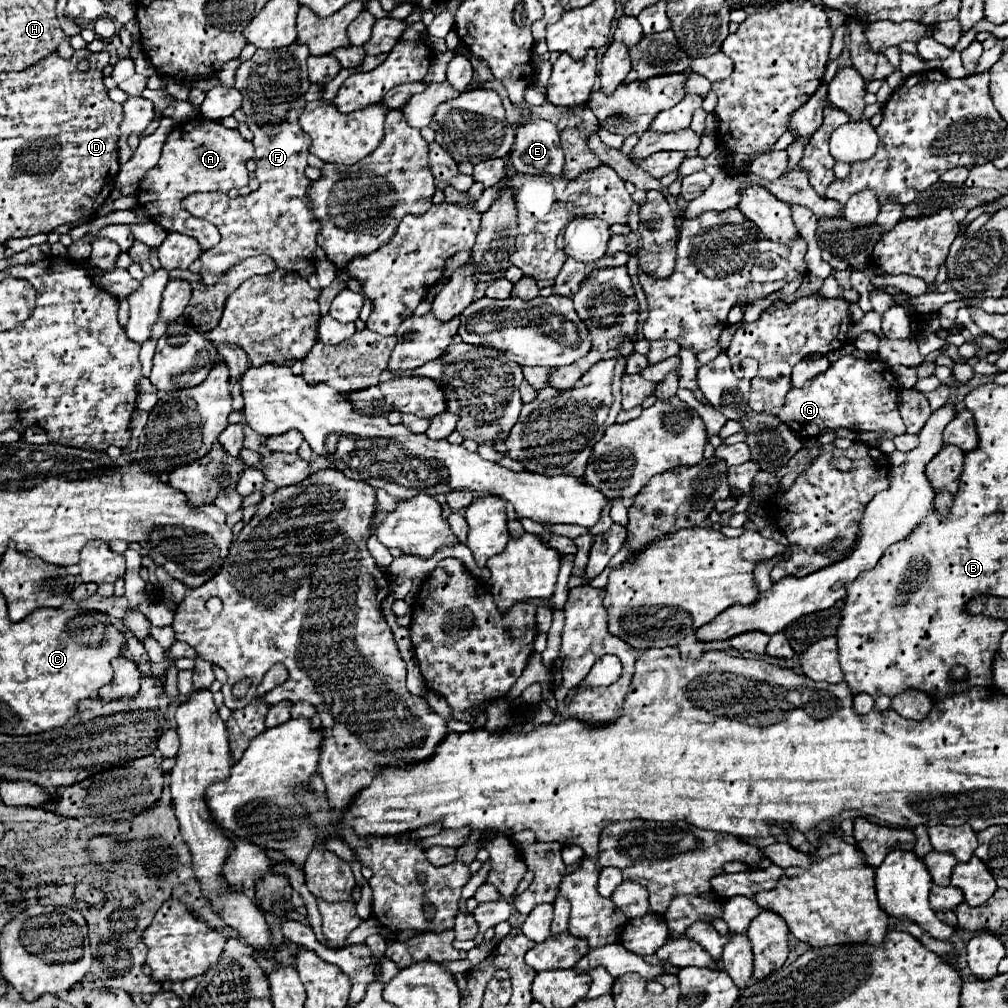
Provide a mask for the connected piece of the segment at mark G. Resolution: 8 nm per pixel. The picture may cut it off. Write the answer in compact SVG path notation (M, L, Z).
M847 355L835 361L823 375L805 381L803 387L791 387L779 419L801 439L819 437L825 429L889 431L899 435L905 433L905 423L899 415L899 391L899 383L887 363Z

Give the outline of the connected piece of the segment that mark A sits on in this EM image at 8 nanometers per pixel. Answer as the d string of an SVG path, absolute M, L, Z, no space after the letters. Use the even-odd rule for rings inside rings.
M205 117L181 121L167 135L159 163L139 181L137 201L147 209L151 221L161 225L165 231L189 235L199 241L201 251L209 251L219 243L217 227L189 215L189 211L181 207L181 199L197 191L227 193L231 189L241 189L249 183L249 171L245 167L249 159L253 159L253 143L245 141L237 129L227 129Z

